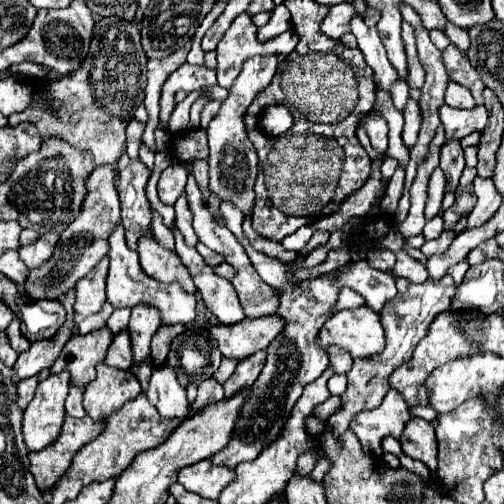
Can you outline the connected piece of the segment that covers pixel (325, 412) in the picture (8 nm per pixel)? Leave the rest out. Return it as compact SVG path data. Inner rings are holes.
M333 395L333 397L329 397L325 403L321 403L321 405L317 405L315 407L315 417L319 417L321 421L325 421L329 415L333 415L337 409L341 407L341 399L337 397L337 395Z

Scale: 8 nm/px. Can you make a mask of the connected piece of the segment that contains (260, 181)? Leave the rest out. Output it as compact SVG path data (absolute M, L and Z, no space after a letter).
M257 177L251 223L261 237L281 241L283 237L295 233L301 227L301 217L289 217L289 213L273 209L273 205L269 205L269 191L265 189L265 177Z

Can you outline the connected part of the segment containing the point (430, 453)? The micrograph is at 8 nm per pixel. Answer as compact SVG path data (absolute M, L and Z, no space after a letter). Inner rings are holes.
M413 417L405 429L403 435L399 437L401 449L407 457L417 459L425 463L430 470L431 484L430 488L438 488L437 480L437 439L435 439L435 429L429 425L429 421Z

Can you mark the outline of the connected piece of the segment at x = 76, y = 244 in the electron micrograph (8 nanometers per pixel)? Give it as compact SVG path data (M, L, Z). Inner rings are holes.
M101 165L91 171L87 177L87 195L81 205L81 213L77 221L69 223L67 229L61 233L59 243L53 251L53 257L37 267L31 269L27 275L27 281L23 285L27 301L39 301L39 299L59 299L69 289L75 287L75 283L85 277L109 251L107 237L113 231L113 227L121 221L119 215L119 197L115 191L115 165Z

